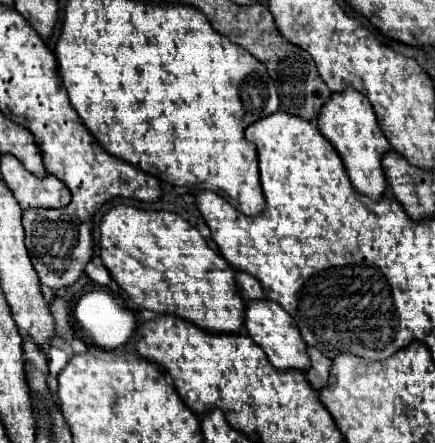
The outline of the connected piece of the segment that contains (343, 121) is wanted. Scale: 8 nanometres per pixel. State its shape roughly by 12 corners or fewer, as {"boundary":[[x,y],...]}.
{"boundary":[[334,92],[316,124],[352,186],[380,198],[390,150],[372,104]]}

